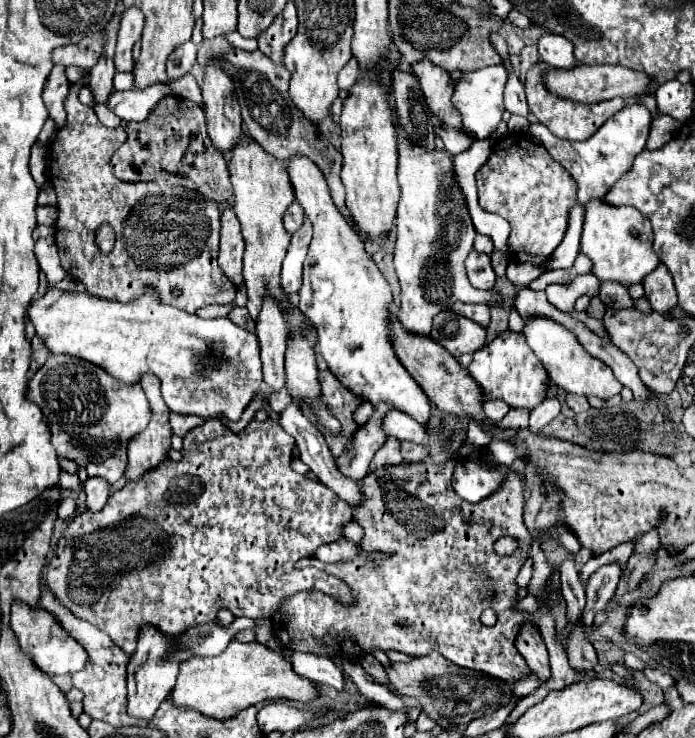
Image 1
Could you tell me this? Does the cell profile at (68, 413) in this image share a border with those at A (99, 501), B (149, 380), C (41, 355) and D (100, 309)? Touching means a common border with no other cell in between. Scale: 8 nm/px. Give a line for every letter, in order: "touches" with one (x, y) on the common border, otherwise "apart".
A: touches (101, 478)
B: touches (139, 431)
C: touches (41, 365)
D: touches (110, 373)

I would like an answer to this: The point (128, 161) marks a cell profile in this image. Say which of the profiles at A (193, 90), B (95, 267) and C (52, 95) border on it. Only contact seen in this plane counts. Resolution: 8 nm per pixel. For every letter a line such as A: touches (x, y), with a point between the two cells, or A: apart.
A: touches (186, 99)
B: touches (154, 179)
C: apart

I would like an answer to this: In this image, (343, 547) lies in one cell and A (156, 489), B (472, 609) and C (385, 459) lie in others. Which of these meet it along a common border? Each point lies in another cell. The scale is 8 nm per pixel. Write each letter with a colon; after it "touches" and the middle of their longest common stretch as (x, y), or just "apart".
A: touches (324, 544)
B: touches (348, 558)
C: apart

